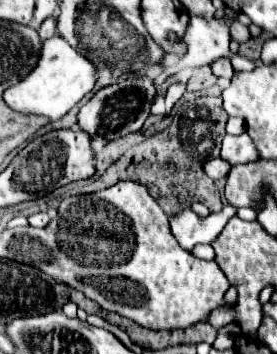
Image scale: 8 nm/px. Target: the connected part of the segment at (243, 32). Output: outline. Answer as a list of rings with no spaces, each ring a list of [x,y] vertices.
[[[235,21],[231,25],[231,39],[237,41],[237,43],[245,43],[245,41],[251,39],[251,33],[249,33],[249,29],[245,25],[241,25],[239,21]]]

